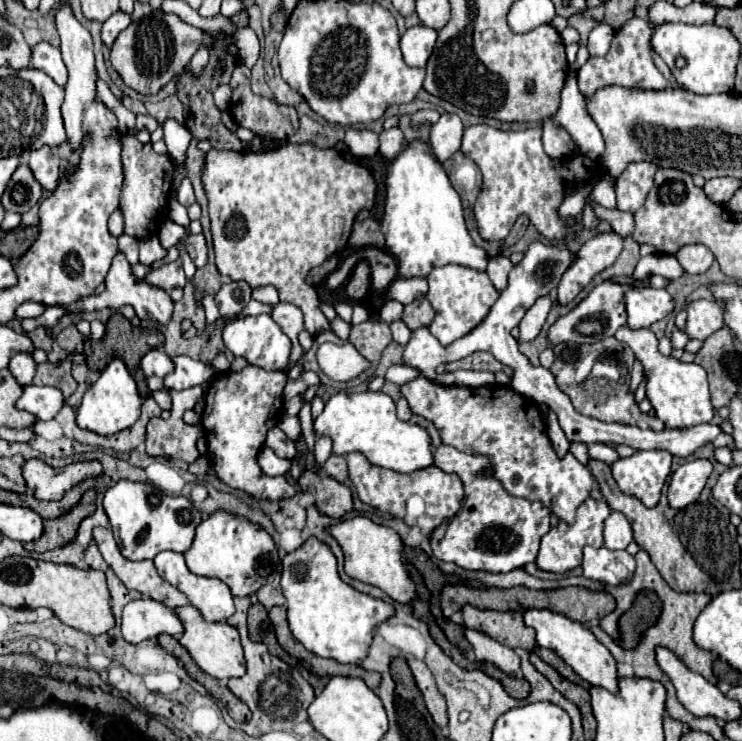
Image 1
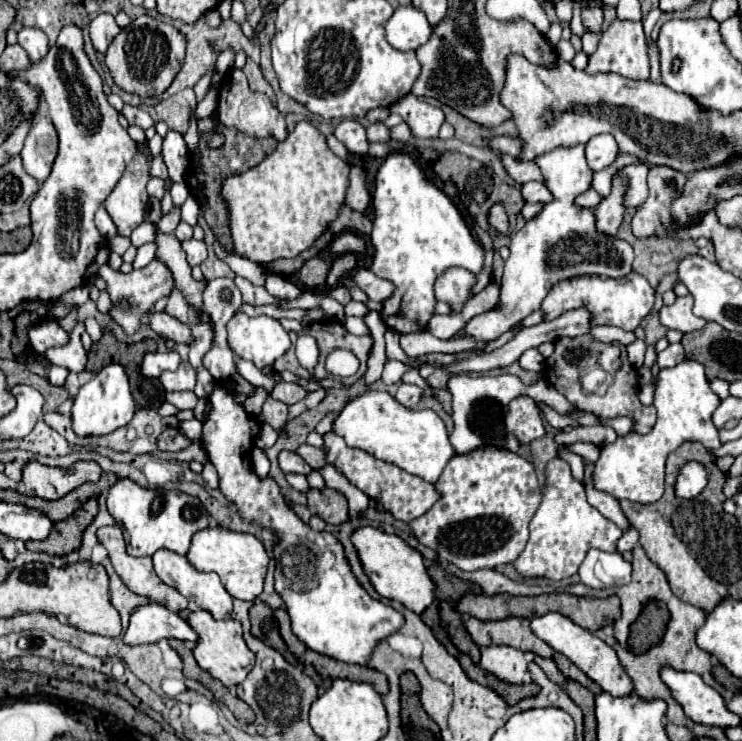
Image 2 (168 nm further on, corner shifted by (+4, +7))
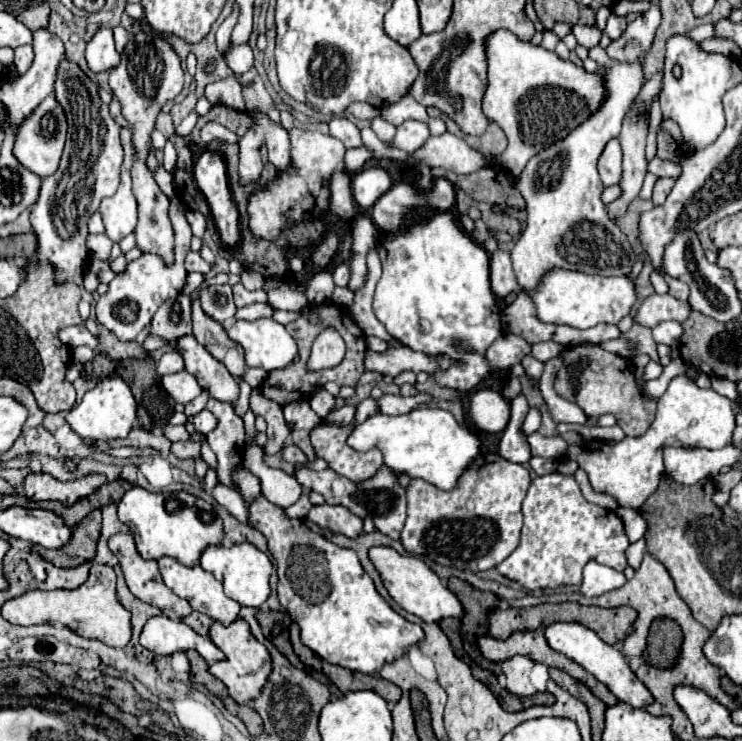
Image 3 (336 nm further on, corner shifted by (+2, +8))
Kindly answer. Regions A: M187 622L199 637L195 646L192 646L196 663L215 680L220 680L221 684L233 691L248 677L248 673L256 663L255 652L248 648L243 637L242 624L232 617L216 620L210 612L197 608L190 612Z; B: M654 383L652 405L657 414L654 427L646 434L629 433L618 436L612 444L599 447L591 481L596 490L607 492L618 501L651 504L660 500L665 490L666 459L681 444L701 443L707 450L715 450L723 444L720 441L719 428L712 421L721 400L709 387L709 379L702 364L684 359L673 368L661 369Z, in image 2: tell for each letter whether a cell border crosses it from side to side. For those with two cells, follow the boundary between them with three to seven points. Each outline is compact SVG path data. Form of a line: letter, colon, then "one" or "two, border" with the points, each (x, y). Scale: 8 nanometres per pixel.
A: one
B: one

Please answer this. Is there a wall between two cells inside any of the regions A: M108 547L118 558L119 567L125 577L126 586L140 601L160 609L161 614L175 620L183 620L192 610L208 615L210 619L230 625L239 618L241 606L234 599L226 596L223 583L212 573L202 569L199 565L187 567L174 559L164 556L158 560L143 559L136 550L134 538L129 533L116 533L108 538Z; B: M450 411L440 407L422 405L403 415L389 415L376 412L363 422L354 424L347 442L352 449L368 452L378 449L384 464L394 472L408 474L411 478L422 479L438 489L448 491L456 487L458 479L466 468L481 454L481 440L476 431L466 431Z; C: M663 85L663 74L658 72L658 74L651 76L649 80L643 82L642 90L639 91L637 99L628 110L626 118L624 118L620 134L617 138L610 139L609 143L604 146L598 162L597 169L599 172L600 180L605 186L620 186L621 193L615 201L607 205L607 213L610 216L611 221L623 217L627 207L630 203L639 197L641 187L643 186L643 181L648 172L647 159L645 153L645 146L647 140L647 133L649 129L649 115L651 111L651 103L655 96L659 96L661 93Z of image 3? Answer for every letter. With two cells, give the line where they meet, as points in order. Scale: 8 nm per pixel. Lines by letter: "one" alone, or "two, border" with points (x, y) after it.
A: two, border (157, 560), (163, 582), (181, 596), (193, 609)
B: one
C: two, border (617, 137), (622, 151), (622, 172), (618, 184)

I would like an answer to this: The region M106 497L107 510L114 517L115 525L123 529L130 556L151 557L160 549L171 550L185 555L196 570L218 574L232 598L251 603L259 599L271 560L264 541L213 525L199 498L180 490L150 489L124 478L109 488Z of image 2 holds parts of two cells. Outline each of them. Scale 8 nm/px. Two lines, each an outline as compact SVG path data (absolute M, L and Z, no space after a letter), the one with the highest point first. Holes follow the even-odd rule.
M129 478L119 479L106 493L107 510L115 525L123 529L127 552L134 557L151 557L160 549L184 556L194 534L213 526L206 507L198 497L180 490L160 490L141 487Z
M213 525L194 534L185 556L196 570L218 574L224 588L232 598L253 603L263 592L265 576L271 560L266 553L264 543L254 535Z

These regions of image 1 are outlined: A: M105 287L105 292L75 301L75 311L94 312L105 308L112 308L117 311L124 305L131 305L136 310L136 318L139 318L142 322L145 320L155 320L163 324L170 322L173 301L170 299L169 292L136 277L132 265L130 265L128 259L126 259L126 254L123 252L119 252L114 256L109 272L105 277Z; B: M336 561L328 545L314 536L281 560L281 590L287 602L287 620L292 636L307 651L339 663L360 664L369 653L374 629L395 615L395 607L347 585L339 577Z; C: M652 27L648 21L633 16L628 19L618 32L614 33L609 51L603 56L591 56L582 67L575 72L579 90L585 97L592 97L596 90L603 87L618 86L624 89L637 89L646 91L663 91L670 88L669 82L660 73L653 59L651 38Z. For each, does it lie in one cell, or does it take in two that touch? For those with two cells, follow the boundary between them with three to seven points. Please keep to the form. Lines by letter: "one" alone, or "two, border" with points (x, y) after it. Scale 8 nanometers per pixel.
A: one
B: one
C: one

